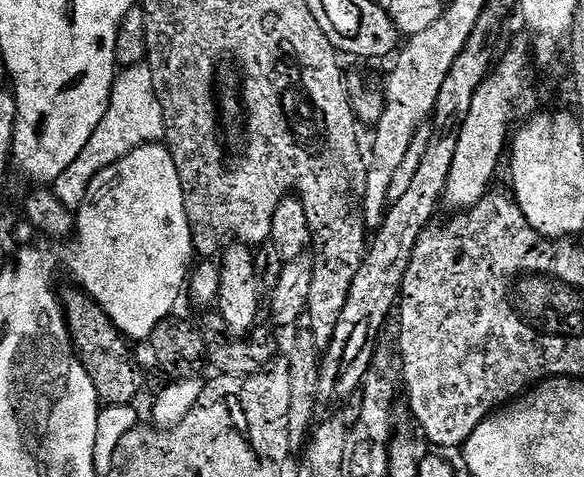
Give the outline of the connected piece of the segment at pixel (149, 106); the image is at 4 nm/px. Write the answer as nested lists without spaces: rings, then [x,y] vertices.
[[[147,66],[128,68],[125,72],[123,69],[117,75],[108,109],[98,130],[94,130],[90,142],[86,142],[86,150],[82,150],[82,154],[78,154],[78,158],[74,158],[74,162],[70,162],[70,166],[66,166],[66,170],[62,170],[60,177],[55,180],[56,196],[66,207],[79,209],[93,178],[101,175],[112,164],[117,164],[119,160],[129,156],[143,144],[154,144],[163,140],[164,115],[154,90],[152,71]]]

